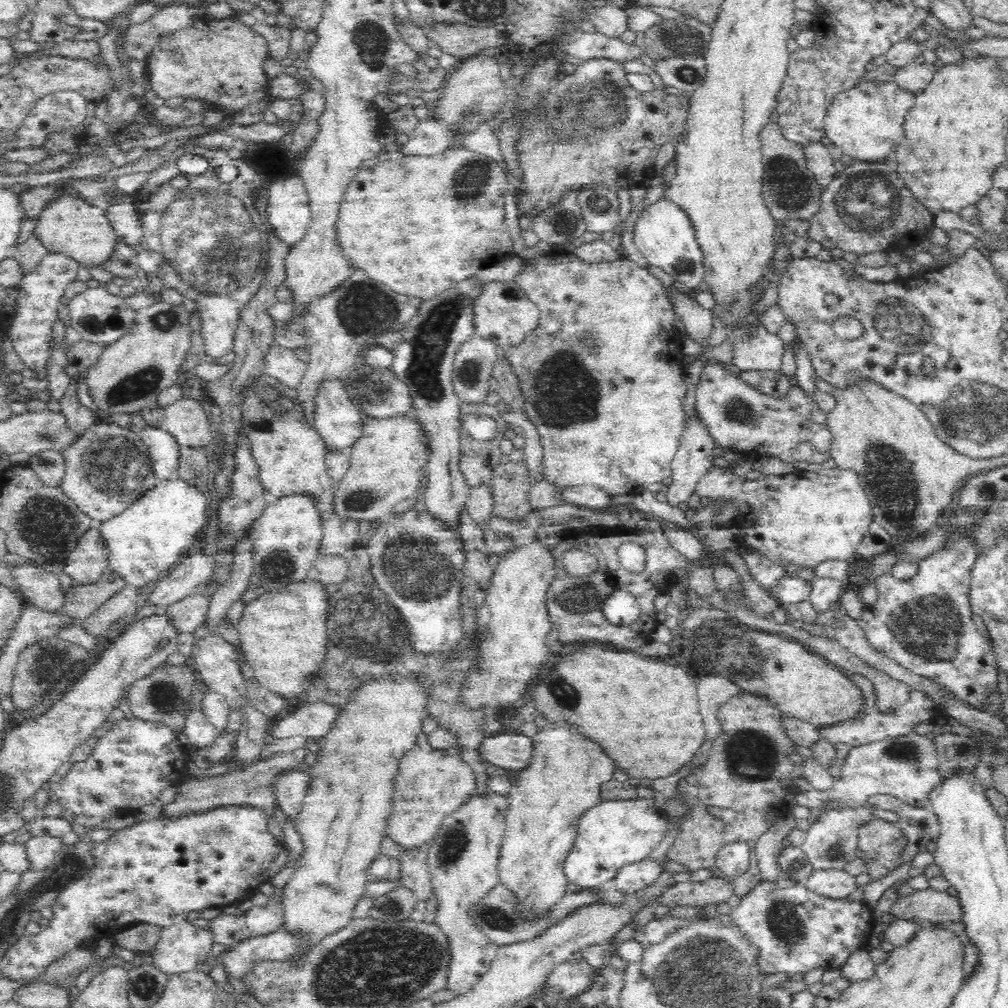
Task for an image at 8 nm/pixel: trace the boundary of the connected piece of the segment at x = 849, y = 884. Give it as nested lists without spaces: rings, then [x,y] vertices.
[[[844,869],[813,871],[804,886],[811,892],[830,899],[847,899],[857,889],[855,876]]]

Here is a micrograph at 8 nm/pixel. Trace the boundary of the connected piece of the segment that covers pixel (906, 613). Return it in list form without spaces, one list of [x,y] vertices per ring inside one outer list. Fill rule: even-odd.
[[[958,541],[954,548],[934,554],[919,564],[919,571],[910,580],[894,578],[890,573],[875,580],[878,598],[874,605],[866,605],[866,611],[857,623],[865,630],[869,641],[878,652],[885,652],[897,660],[904,668],[916,674],[929,676],[943,684],[972,706],[980,708],[980,698],[984,686],[994,688],[997,679],[997,660],[993,645],[978,632],[978,626],[972,618],[974,613],[971,603],[971,572],[977,559],[977,553],[968,541]]]

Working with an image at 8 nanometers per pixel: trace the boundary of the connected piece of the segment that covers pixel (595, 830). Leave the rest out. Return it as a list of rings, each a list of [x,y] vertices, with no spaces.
[[[652,796],[618,802],[601,801],[582,814],[574,846],[565,862],[565,873],[570,883],[579,885],[583,890],[600,887],[612,881],[620,867],[646,859],[664,840],[667,830],[667,818]]]

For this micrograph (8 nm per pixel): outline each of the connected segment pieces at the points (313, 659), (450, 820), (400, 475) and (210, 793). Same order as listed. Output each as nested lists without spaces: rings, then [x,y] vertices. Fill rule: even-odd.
[[[305,579],[268,590],[246,603],[237,624],[238,649],[264,689],[294,698],[314,686],[313,675],[326,660],[329,596],[320,581]]]
[[[487,788],[486,791],[475,792],[475,794],[470,798],[464,800],[464,804],[462,804],[461,808],[458,808],[455,812],[452,812],[449,816],[446,816],[446,819],[442,822],[438,833],[434,838],[430,841],[431,845],[428,853],[428,866],[431,872],[432,877],[432,885],[433,889],[436,892],[436,897],[438,898],[439,904],[437,906],[437,917],[435,918],[435,923],[444,930],[446,934],[450,937],[451,942],[451,955],[452,960],[449,964],[450,976],[449,983],[447,988],[468,988],[468,986],[472,986],[479,981],[479,978],[490,970],[491,964],[493,960],[497,957],[497,951],[499,950],[499,945],[490,942],[484,934],[480,933],[476,927],[472,927],[472,923],[470,923],[470,919],[468,919],[468,906],[470,904],[478,903],[488,891],[492,891],[498,884],[498,856],[500,856],[500,848],[502,838],[505,834],[507,823],[506,823],[506,812],[510,810],[510,798],[509,794],[496,793],[492,791],[492,789]]]
[[[406,416],[396,419],[373,419],[365,417],[362,434],[350,446],[350,462],[348,472],[339,480],[333,491],[332,511],[334,515],[344,520],[360,522],[368,520],[374,525],[394,510],[394,506],[406,498],[410,498],[418,488],[418,470],[426,462],[426,449],[418,443],[420,429],[418,425]]]
[[[305,748],[290,752],[276,753],[263,761],[254,762],[252,766],[232,771],[230,774],[203,779],[191,779],[181,785],[181,793],[172,804],[164,806],[162,816],[180,817],[190,812],[205,812],[220,804],[251,804],[273,817],[278,812],[276,796],[272,794],[273,785],[281,771],[297,766],[305,758]]]

